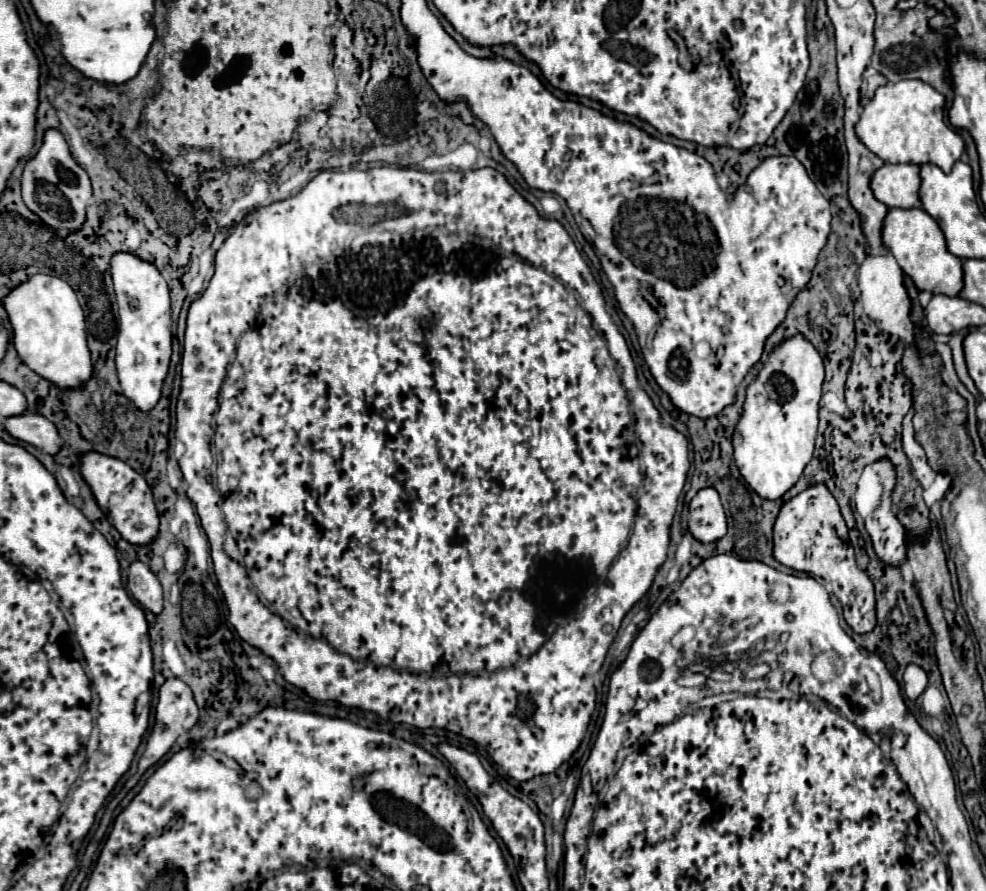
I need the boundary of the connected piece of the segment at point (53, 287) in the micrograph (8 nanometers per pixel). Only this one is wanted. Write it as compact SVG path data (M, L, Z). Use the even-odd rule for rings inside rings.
M33 274L3 298L3 308L13 326L15 350L33 372L63 390L77 388L91 376L93 364L87 348L85 314L67 282L49 274Z

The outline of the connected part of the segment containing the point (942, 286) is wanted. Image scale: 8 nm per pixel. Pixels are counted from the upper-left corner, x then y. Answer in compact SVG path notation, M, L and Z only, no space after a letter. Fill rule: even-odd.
M891 208L883 222L883 242L893 252L895 260L909 274L917 286L917 290L929 290L933 294L959 296L963 286L963 262L955 254L947 250L945 236L939 224L923 210L923 208Z

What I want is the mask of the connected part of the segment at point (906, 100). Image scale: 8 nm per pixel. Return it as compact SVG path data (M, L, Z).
M901 80L877 88L875 98L865 106L855 130L871 152L891 164L935 164L949 174L965 152L961 134L945 122L945 96L927 82Z

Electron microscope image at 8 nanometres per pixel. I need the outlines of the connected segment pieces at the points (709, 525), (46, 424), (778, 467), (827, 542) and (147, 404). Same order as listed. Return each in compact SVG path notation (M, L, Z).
M703 488L689 504L689 532L699 542L715 542L725 536L727 520L715 488Z
M25 412L13 418L5 418L5 430L13 438L33 444L35 448L47 454L57 454L57 450L61 448L61 438L57 434L57 428L47 418L41 418L41 414Z
M795 334L769 352L757 378L747 386L743 414L733 432L733 458L761 498L781 498L813 458L823 378L823 358L803 334Z
M811 484L781 506L773 526L773 544L773 556L777 562L793 570L807 572L815 578L823 578L833 586L833 594L843 604L845 622L857 634L865 634L875 628L873 582L855 564L855 554L853 546L849 544L845 520L825 484Z
M115 252L111 256L111 278L119 308L119 338L117 338L117 374L123 394L143 412L151 410L159 398L163 380L171 360L171 308L169 288L161 272L147 260L131 252Z

